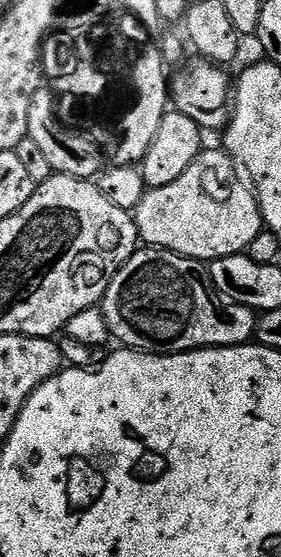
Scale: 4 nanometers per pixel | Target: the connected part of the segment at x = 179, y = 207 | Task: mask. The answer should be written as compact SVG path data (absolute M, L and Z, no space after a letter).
M202 149L179 180L163 188L146 189L135 211L140 241L146 247L170 250L206 264L215 258L246 253L255 236L261 234L263 223L256 193L241 183L237 174L238 167L224 149Z

